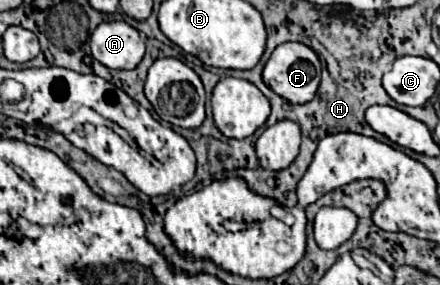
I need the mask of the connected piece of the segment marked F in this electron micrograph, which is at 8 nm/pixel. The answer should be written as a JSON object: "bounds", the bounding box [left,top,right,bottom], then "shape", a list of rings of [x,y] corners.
{"bounds":[264,41,320,103],"shape":[[[290,41],[282,43],[274,49],[270,59],[264,65],[264,83],[276,91],[280,97],[284,97],[290,103],[308,103],[314,99],[318,85],[320,85],[320,59],[318,55],[304,43]]]}

